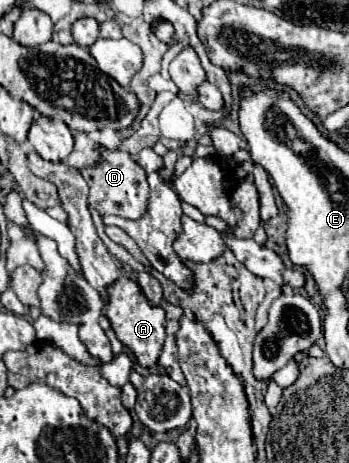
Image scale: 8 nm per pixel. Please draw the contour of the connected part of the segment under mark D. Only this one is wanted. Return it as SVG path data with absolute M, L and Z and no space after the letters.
M99 148L99 160L95 166L81 168L81 176L89 184L89 204L103 216L103 214L115 214L129 220L139 220L143 214L147 214L147 202L149 202L149 184L145 170L131 160L131 154L115 148Z

